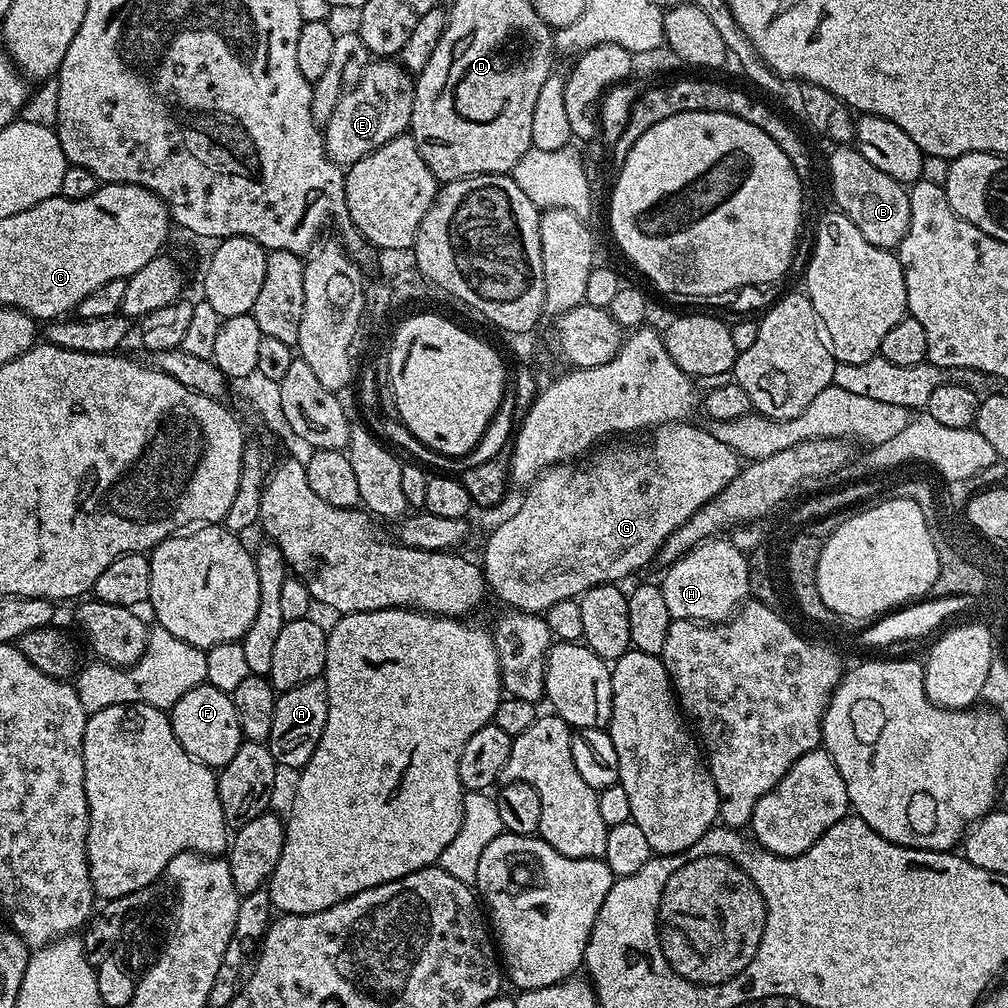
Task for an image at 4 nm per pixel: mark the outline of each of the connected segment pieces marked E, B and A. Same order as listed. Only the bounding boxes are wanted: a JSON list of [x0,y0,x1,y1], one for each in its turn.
[[323,58,416,166],[828,146,910,249],[266,678,328,770]]

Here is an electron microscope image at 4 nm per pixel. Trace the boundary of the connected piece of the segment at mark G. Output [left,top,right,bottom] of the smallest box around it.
[484,422,742,614]

